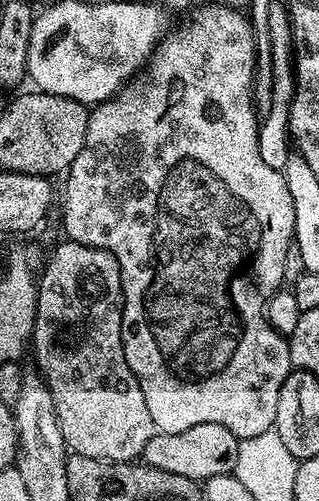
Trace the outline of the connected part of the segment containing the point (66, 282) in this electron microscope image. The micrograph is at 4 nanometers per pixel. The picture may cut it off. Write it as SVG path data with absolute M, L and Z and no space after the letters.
M66 239L64 243L50 254L45 268L43 264L39 272L37 282L37 317L33 323L31 356L33 352L34 358L37 359L36 371L45 381L46 386L50 390L51 398L54 400L55 414L58 418L59 430L62 431L62 436L65 439L66 449L70 453L86 456L92 460L107 460L115 464L128 464L140 457L142 450L147 446L147 442L151 442L151 438L155 435L155 429L151 422L151 410L147 410L147 398L143 398L143 390L139 386L131 366L127 366L127 358L123 354L123 342L121 341L123 314L121 313L121 271L119 270L119 262L115 262L113 255L102 248L83 246L71 239Z

